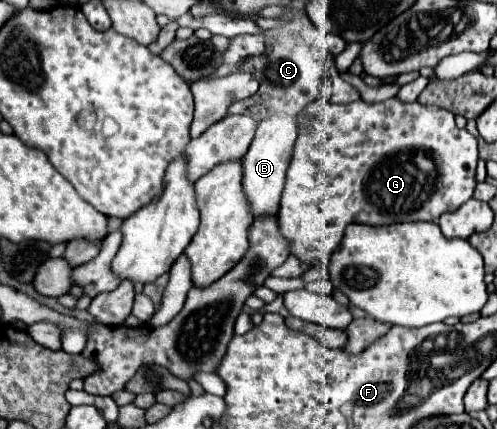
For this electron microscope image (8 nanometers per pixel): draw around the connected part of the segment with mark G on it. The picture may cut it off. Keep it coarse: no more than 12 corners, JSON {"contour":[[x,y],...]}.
{"contour":[[311,102],[279,230],[327,266],[347,224],[435,222],[475,190],[449,110]]}

